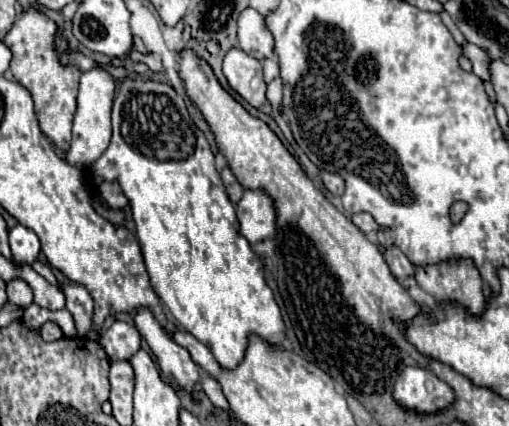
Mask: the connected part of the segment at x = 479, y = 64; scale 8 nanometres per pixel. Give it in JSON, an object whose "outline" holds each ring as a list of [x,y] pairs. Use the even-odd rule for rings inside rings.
{"outline":[[[464,43],[464,45],[462,45],[462,55],[466,55],[466,57],[470,59],[470,63],[472,63],[472,67],[474,67],[474,73],[476,73],[480,79],[484,79],[484,81],[490,79],[490,73],[488,73],[488,63],[490,63],[490,59],[486,57],[486,53],[484,53],[480,47],[476,47],[476,45],[472,45],[472,43]]]}

